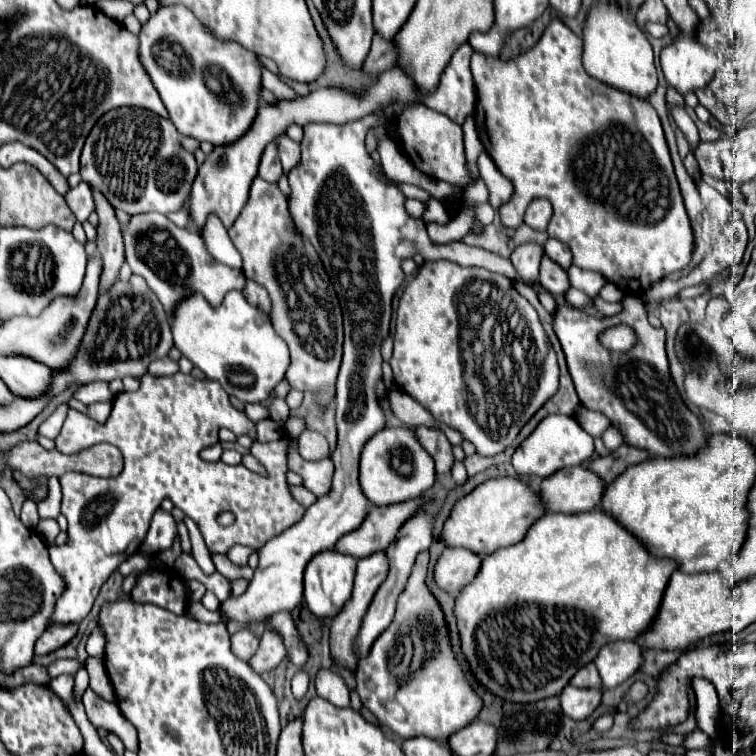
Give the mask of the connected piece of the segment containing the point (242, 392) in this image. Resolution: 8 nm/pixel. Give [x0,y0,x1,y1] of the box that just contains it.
[171,290,289,404]

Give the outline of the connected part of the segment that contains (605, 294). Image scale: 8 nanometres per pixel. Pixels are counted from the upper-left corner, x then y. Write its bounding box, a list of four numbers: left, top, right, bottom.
[599,284,621,302]

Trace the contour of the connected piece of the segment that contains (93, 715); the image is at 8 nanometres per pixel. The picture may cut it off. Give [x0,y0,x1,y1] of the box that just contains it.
[81,688,137,752]

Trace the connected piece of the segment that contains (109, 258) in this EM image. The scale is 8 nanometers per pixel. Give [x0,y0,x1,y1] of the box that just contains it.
[93,188,125,292]

